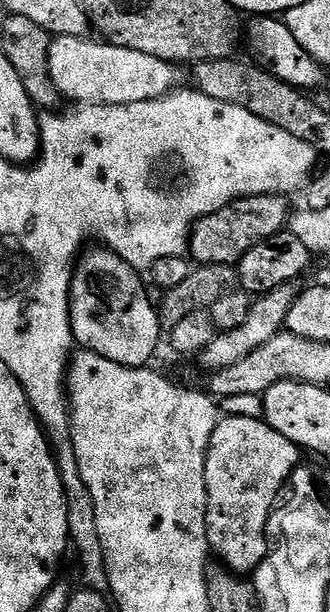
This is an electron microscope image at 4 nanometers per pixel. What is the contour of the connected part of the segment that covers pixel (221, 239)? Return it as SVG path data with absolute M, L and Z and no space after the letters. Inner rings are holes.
M248 195L202 217L194 224L192 236L188 238L191 258L200 265L239 264L242 256L250 253L254 245L287 228L290 206L286 200L284 195Z

